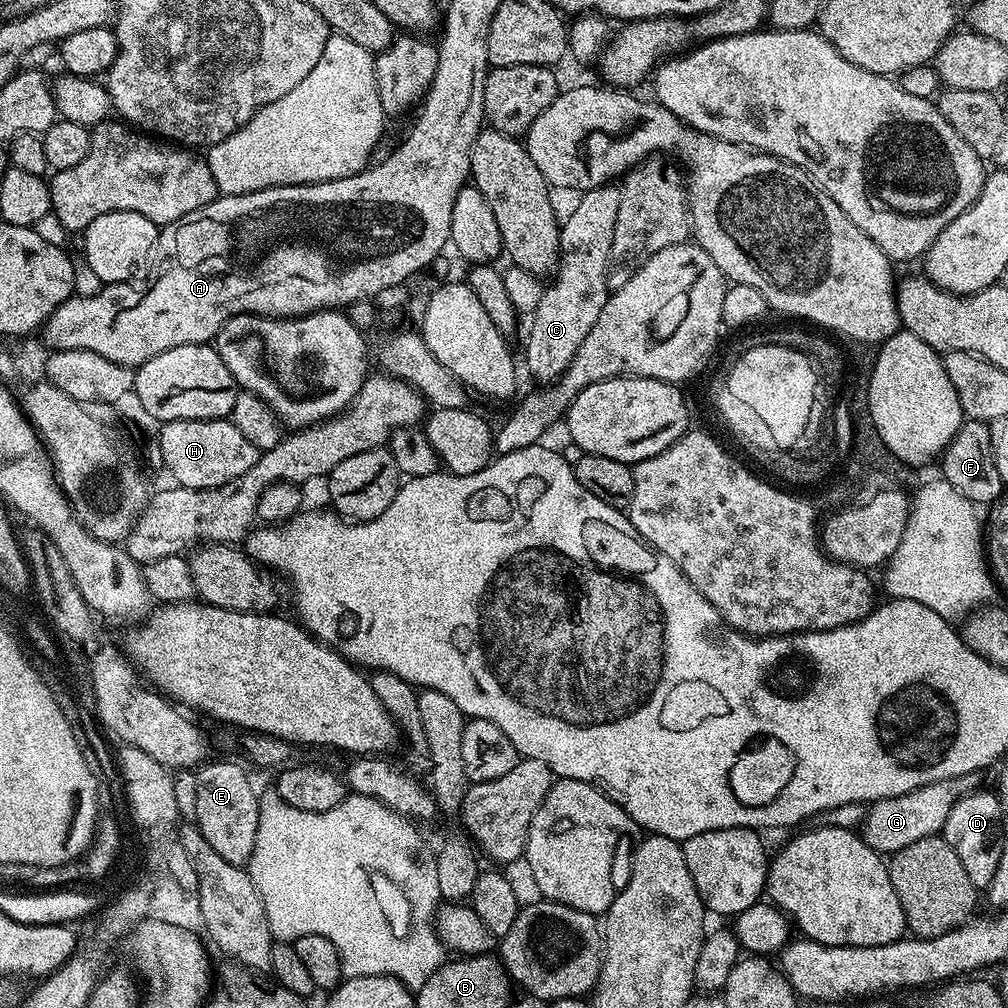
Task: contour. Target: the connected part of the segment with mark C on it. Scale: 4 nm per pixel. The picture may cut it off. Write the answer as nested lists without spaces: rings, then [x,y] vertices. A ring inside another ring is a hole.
[[[615,183],[603,184],[600,188],[591,188],[588,192],[579,193],[576,205],[568,217],[563,217],[560,225],[560,262],[556,266],[554,279],[545,287],[536,311],[531,313],[532,325],[528,328],[528,341],[524,344],[524,360],[528,363],[528,372],[541,385],[547,386],[553,380],[564,375],[570,366],[578,346],[586,339],[586,334],[598,322],[602,306],[606,306],[610,295],[608,287],[608,263],[610,246],[614,246],[614,222],[618,222],[618,202],[620,190]]]

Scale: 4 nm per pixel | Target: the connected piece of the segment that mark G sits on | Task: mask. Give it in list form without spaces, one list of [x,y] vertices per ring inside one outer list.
[[[972,773],[970,775],[959,776],[952,780],[931,783],[930,786],[920,787],[918,790],[912,791],[910,794],[900,795],[898,798],[875,801],[870,806],[869,816],[867,816],[866,821],[862,825],[864,841],[867,842],[875,852],[881,854],[895,854],[906,850],[906,846],[911,846],[914,842],[921,841],[922,838],[930,838],[931,836],[941,833],[946,820],[948,820],[950,816],[950,812],[952,812],[960,798],[977,789],[977,780],[980,780],[979,775]]]

